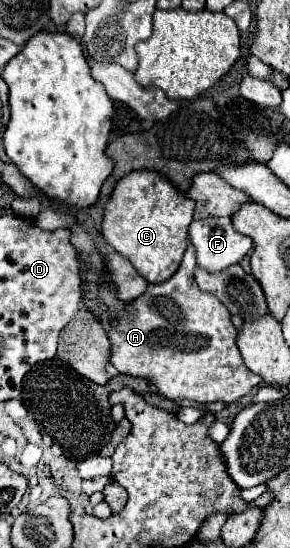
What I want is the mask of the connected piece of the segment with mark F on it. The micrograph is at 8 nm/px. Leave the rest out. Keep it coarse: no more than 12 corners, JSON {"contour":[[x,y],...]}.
{"contour":[[232,218],[190,226],[198,264],[210,272],[238,264],[252,240]]}

